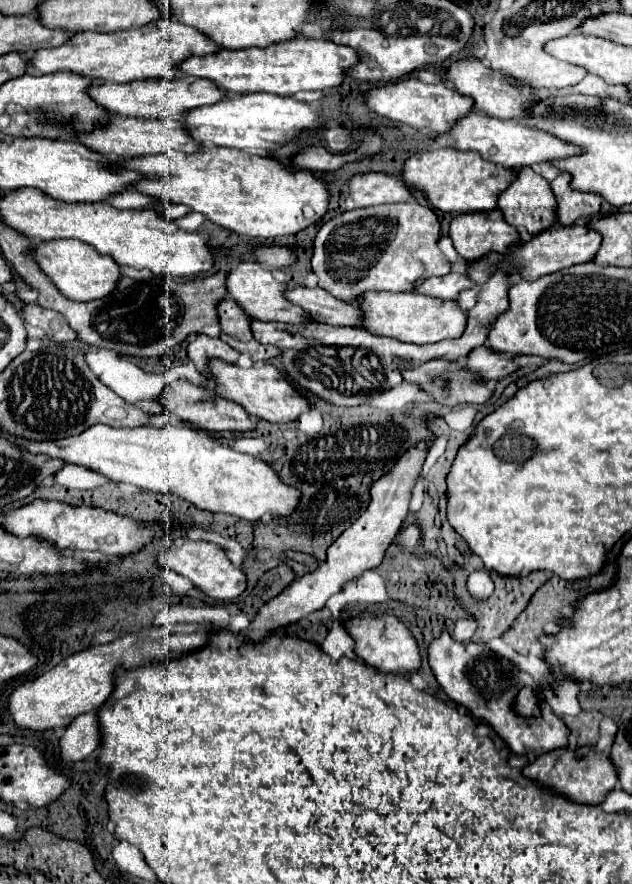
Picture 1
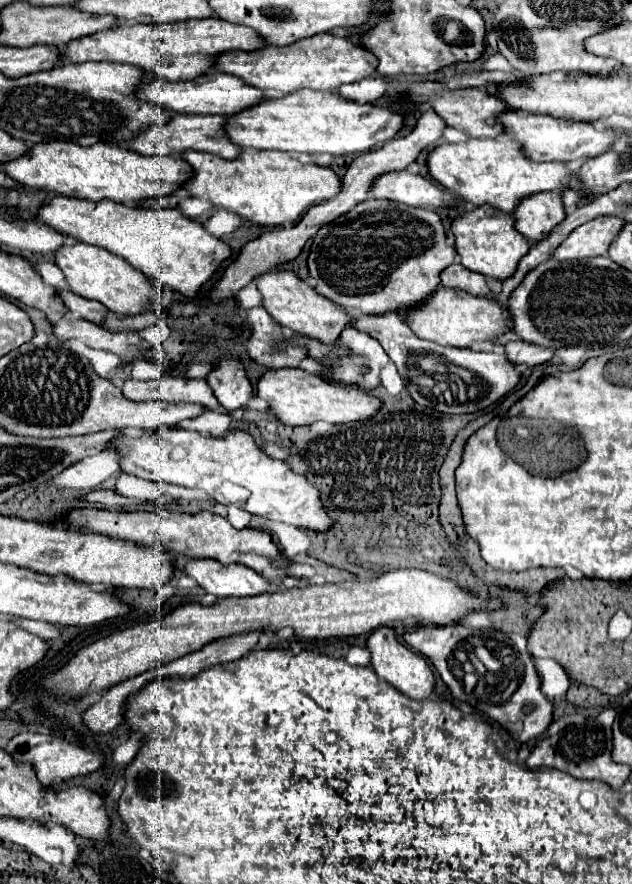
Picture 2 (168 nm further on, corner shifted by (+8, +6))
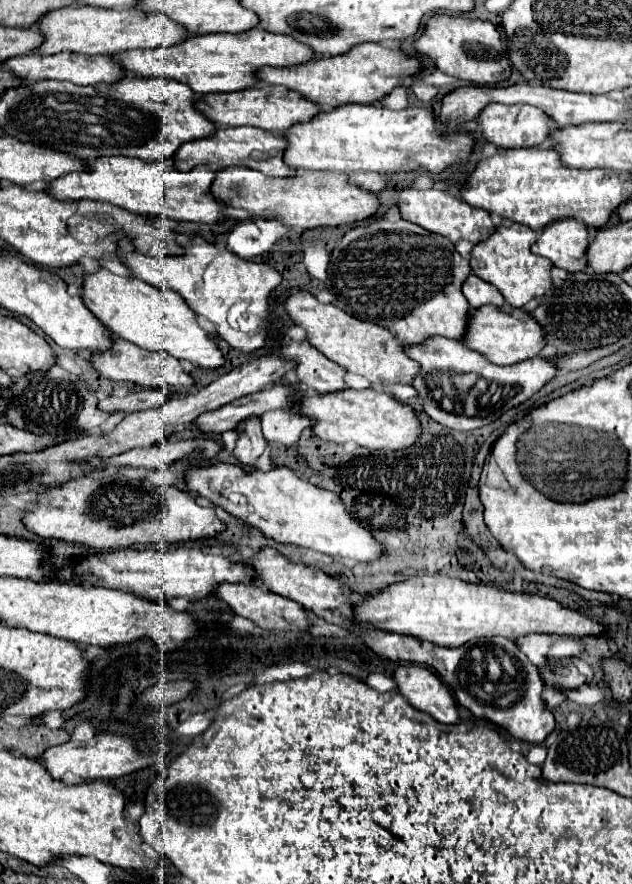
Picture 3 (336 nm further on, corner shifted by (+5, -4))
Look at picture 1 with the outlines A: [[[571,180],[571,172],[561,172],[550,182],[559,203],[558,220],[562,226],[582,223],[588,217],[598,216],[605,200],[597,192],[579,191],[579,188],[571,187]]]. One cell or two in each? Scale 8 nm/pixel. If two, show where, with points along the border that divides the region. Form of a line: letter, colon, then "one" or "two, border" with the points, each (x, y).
A: one

